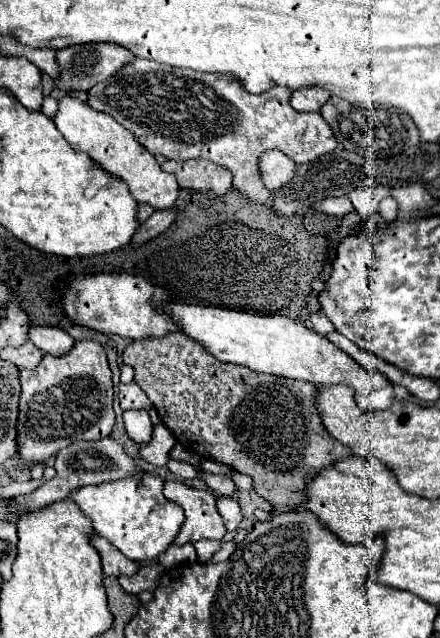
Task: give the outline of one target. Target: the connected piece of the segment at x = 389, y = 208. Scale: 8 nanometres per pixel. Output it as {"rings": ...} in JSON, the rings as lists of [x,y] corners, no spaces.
{"rings":[[[392,196],[386,198],[386,200],[382,200],[382,218],[386,222],[394,222],[396,216],[398,216],[398,202]]]}

